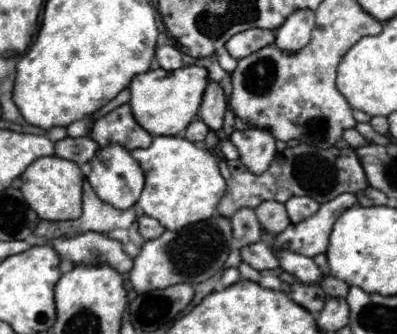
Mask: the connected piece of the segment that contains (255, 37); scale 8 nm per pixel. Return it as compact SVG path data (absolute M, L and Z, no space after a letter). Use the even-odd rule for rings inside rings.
M246 29L242 33L232 35L230 41L226 43L226 49L234 59L242 59L244 55L250 55L252 51L258 51L260 47L266 47L266 45L274 43L274 39L276 39L274 31Z

